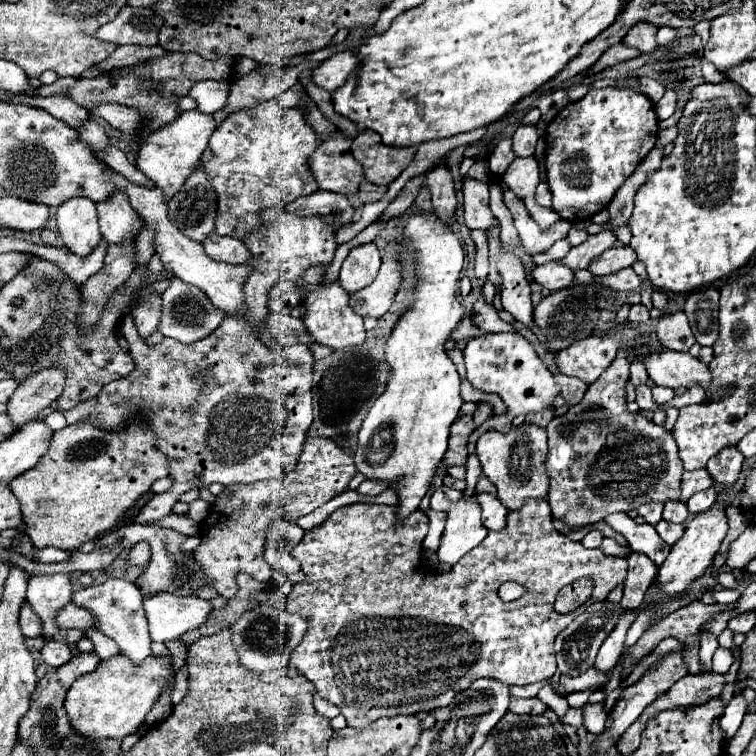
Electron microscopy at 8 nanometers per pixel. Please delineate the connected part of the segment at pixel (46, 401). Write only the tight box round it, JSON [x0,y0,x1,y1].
[7,369,63,431]

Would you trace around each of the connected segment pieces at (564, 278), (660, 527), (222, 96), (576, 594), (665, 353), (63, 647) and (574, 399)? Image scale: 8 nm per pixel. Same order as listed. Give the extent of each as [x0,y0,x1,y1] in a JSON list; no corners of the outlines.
[[533,261,575,291],[655,519,685,545],[189,81,229,113],[555,579,593,613],[645,349,711,391],[41,641,71,667],[553,373,587,405]]

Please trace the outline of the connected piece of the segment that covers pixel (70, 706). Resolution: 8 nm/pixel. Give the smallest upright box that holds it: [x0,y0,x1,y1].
[65,653,175,739]

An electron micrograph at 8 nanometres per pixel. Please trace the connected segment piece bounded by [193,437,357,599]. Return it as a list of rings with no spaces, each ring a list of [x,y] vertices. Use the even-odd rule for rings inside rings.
[[[307,437],[297,465],[293,471],[281,479],[269,479],[265,483],[233,483],[223,487],[211,505],[211,513],[205,519],[205,529],[201,545],[195,549],[193,557],[205,571],[207,585],[219,595],[231,599],[237,593],[237,573],[249,573],[255,581],[269,583],[273,579],[273,569],[263,557],[267,531],[271,521],[285,519],[295,523],[299,517],[321,507],[335,495],[349,489],[349,481],[357,473],[353,455],[343,451],[333,439],[327,437]]]

